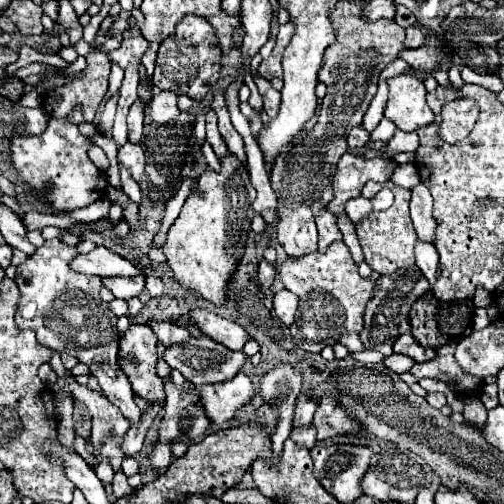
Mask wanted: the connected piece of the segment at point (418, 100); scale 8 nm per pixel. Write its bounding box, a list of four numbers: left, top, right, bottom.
[384,73,436,131]

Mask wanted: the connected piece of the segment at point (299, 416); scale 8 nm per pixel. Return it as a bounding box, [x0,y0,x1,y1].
[292,397,316,429]

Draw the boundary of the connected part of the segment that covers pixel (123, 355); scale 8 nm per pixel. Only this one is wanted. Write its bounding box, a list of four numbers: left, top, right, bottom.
[118,325,164,405]

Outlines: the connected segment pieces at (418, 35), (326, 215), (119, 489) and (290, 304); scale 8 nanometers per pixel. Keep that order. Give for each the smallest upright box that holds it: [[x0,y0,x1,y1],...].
[[405,25,424,49],[314,211,342,249],[112,471,132,497],[274,289,298,325]]

